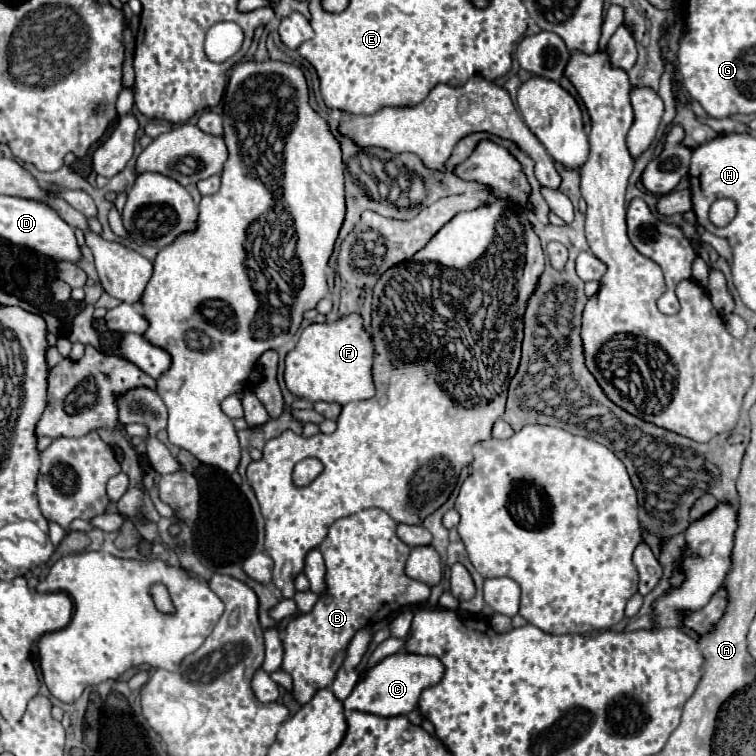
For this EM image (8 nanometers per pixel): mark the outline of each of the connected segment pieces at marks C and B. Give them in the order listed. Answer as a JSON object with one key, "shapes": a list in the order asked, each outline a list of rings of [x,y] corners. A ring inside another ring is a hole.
{"shapes":[[[[399,651],[381,659],[377,665],[365,669],[363,679],[355,685],[351,695],[343,701],[347,711],[365,711],[381,717],[395,717],[395,715],[409,715],[419,701],[423,689],[437,685],[443,679],[443,663],[437,657],[417,655]]],[[[365,509],[351,517],[343,517],[343,519],[335,521],[329,527],[325,541],[319,545],[319,551],[323,553],[325,567],[327,567],[325,591],[319,595],[315,607],[309,613],[299,613],[289,619],[283,639],[281,639],[281,643],[283,643],[281,671],[289,673],[293,677],[291,695],[299,705],[305,705],[307,701],[311,701],[311,697],[319,689],[329,687],[333,683],[335,673],[343,663],[345,649],[347,649],[351,637],[359,629],[375,625],[379,621],[389,621],[395,615],[399,615],[405,607],[425,603],[429,599],[431,587],[423,581],[415,581],[405,575],[405,561],[407,561],[411,549],[395,535],[395,529],[397,529],[397,523],[393,521],[393,517],[387,511]]]]}

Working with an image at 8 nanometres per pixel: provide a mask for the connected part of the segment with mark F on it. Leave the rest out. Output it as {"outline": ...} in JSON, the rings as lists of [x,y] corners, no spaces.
{"outline":[[[357,313],[341,317],[335,323],[311,323],[309,327],[303,329],[295,349],[289,351],[287,357],[285,357],[285,383],[287,383],[287,389],[293,395],[309,399],[309,401],[337,401],[339,405],[345,405],[349,401],[371,399],[375,395],[373,373],[371,373],[373,355],[375,355],[375,347],[373,347],[371,335],[365,331],[363,317],[359,317]]]}

